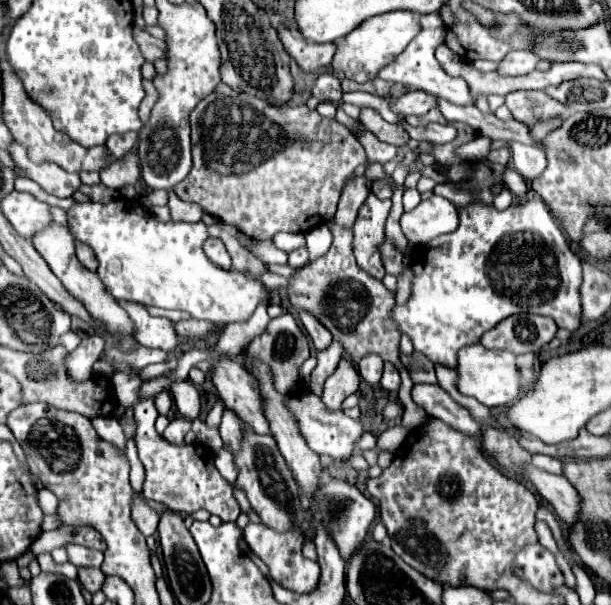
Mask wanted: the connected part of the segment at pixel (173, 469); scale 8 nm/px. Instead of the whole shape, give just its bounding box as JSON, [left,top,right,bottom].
[110,373,240,521]

